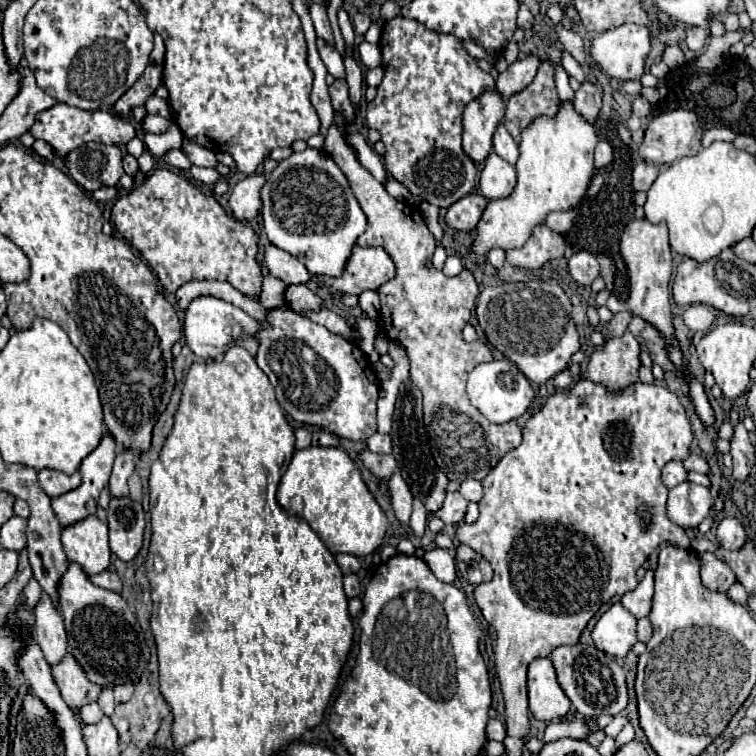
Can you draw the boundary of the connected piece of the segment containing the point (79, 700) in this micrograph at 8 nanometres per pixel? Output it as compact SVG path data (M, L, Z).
M70 654L66 656L66 660L62 660L62 664L56 664L52 668L52 674L54 674L54 680L60 688L64 702L72 710L98 700L98 696L102 692L102 688L98 688L96 684L90 684L86 680L82 668L78 668L78 662Z

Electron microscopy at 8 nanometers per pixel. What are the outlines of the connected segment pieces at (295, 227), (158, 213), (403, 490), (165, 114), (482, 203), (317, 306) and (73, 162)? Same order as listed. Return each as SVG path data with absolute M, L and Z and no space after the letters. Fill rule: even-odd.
M322 150L294 152L266 174L260 192L264 232L268 240L300 258L310 274L342 274L358 236L366 230L366 216L350 190L344 172Z
M168 168L154 170L142 186L120 196L112 208L114 228L136 248L160 278L166 292L176 292L188 280L226 280L246 296L258 298L262 270L256 262L254 230L228 216L214 196L202 194L186 178Z
M394 474L388 480L388 488L390 488L390 498L392 498L392 506L394 506L396 518L402 524L408 524L410 512L412 512L412 494L410 494L406 482L402 480L400 474Z
M154 94L146 100L144 108L146 108L146 112L148 112L148 114L160 114L162 118L170 118L170 116L172 116L168 102L166 102L166 100L162 100L162 98L156 98Z
M468 194L448 208L444 220L452 230L472 232L480 220L484 208L486 208L486 198L482 198L480 194Z
M298 284L298 286L288 286L284 292L284 298L288 302L288 306L292 306L292 310L296 314L306 314L306 312L318 312L324 306L324 300L312 292L308 286Z
M84 144L66 156L70 176L88 192L100 186L116 186L122 176L122 152L118 146Z

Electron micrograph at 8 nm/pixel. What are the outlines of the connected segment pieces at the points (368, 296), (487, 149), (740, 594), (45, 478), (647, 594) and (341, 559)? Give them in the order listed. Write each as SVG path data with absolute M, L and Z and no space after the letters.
M366 290L360 294L360 308L364 310L364 314L376 318L378 316L378 308L380 308L380 300L378 294L372 290Z
M496 90L484 92L464 110L462 148L474 164L482 164L492 152L492 134L504 120L504 100Z
M736 582L736 584L732 584L728 588L728 596L730 596L730 600L740 602L740 604L746 604L746 600L748 600L748 594L746 594L746 590L744 590L744 586L740 582Z
M46 468L46 470L40 470L40 472L38 472L38 480L40 480L42 490L44 490L50 498L58 498L58 496L62 496L62 494L78 488L78 486L82 484L82 474L76 472L76 474L68 476L68 474L62 474L62 472L58 472L58 470Z
M646 570L644 580L632 590L622 596L622 604L626 610L630 610L636 618L644 618L650 614L652 608L652 596L654 596L654 570Z
M336 554L336 562L344 574L356 574L360 570L360 562L352 554Z

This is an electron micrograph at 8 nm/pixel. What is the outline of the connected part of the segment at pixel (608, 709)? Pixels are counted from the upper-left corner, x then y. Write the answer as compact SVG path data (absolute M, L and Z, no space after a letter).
M594 644L558 646L550 654L550 660L554 662L560 688L570 698L572 708L578 714L586 718L598 718L602 714L616 716L620 710L626 708L628 690L626 690L626 678L624 678L622 666L610 656L606 656L604 652L596 650Z

